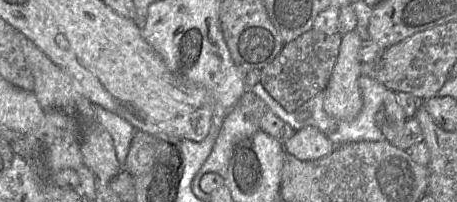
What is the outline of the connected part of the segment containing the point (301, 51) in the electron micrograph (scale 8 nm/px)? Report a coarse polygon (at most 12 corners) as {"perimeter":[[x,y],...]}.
{"perimeter":[[342,35],[285,43],[260,83],[287,112],[327,87]]}

